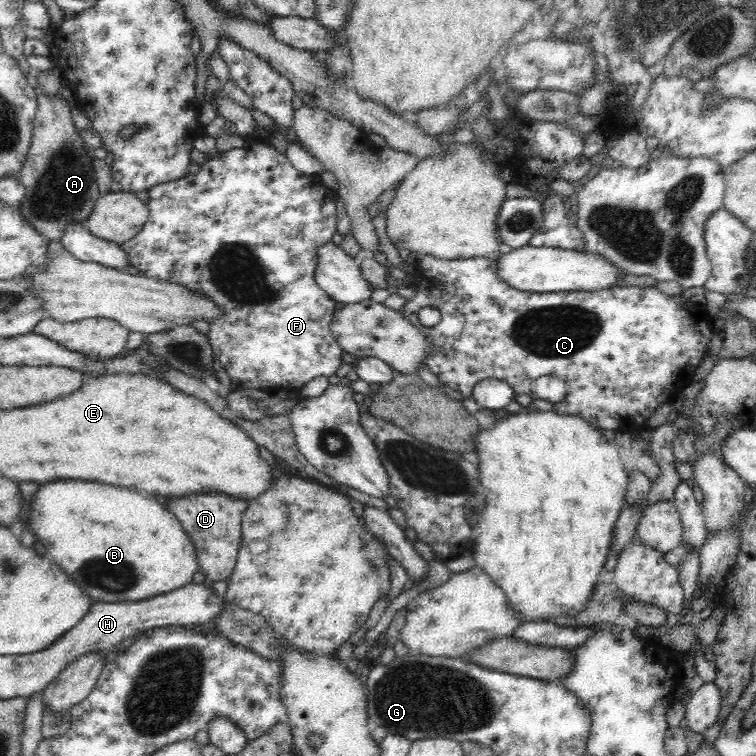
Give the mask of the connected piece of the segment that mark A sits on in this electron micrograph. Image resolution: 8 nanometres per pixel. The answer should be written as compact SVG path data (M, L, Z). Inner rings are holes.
M39 89L36 90L36 112L33 118L32 144L18 176L20 183L25 188L25 197L18 211L27 223L50 241L61 238L62 230L70 222L74 222L74 220L86 221L102 194L96 184L96 175L92 164L94 158L89 155L89 150L85 149L81 130L78 130L73 123L71 108L68 106L67 101L58 93L46 95Z

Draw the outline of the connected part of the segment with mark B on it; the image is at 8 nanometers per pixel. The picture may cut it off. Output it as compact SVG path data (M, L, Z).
M60 480L42 484L24 512L35 538L46 548L54 546L54 562L82 586L92 602L138 602L168 594L192 583L198 572L198 555L181 522L154 498L142 498L134 490L84 480Z

